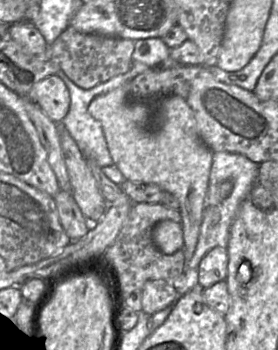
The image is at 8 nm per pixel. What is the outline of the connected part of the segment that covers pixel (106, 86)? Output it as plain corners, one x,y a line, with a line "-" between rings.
132,61
131,67
126,73
115,76
91,89
84,89
77,86
62,70
57,71
55,74
64,81
70,93
70,107
68,113
56,124
64,128
70,134
86,159
94,160
101,168
103,166
114,164
114,161
107,146
102,123
89,113
89,105
97,96
118,88
125,83
130,83
135,77
144,73
148,69
150,69
150,67
146,64
139,61

